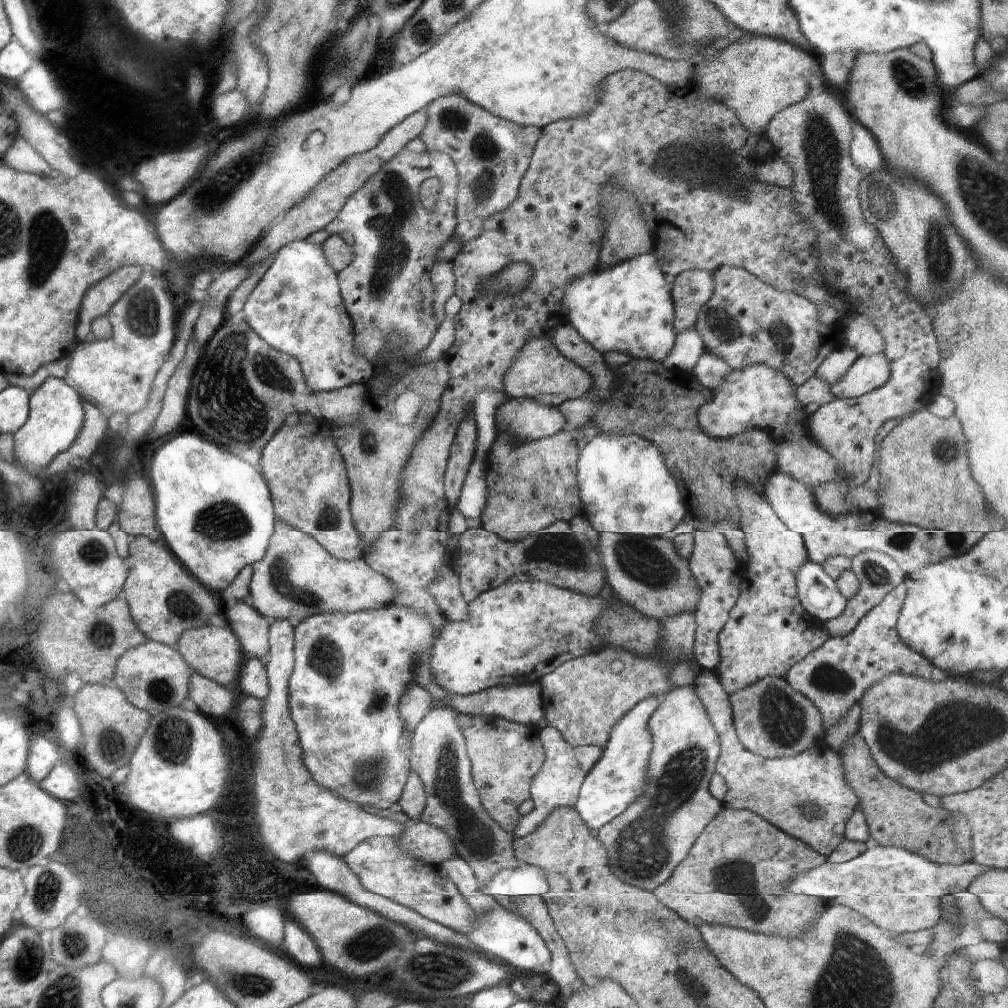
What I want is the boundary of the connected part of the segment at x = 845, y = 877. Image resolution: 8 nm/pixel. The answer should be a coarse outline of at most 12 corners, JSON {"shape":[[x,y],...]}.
{"shape":[[874,844],[788,884],[891,934],[931,930],[990,866]]}

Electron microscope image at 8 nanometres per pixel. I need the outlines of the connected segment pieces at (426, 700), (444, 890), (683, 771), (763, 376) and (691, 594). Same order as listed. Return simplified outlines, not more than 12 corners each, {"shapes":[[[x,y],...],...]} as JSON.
{"shapes":[[[416,683],[402,694],[398,712],[412,736],[432,706],[430,692]],[[394,838],[345,861],[366,890],[454,932],[478,922],[444,867]],[[694,688],[648,720],[646,792],[599,828],[610,870],[652,890],[723,807],[720,738]],[[766,364],[732,370],[697,414],[712,438],[752,426],[784,440],[806,415]],[[600,534],[610,587],[661,623],[700,587],[670,540]]]}

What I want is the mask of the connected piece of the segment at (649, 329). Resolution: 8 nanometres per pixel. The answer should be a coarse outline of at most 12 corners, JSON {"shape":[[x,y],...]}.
{"shape":[[651,252],[572,280],[563,310],[598,352],[663,361],[671,280]]}

